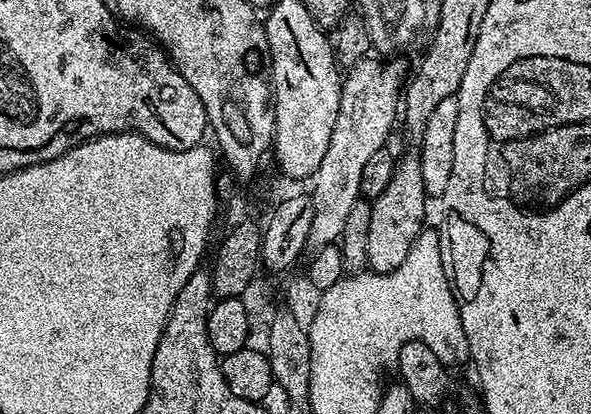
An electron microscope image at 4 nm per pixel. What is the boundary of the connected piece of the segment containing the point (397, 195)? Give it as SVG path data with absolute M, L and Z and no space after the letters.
M411 148L406 155L399 157L394 164L392 180L388 188L380 192L378 198L370 202L372 221L368 224L367 267L376 274L391 274L404 260L418 235L424 229L422 221L426 218L428 195L424 188L424 175L420 173L420 156L417 149Z

